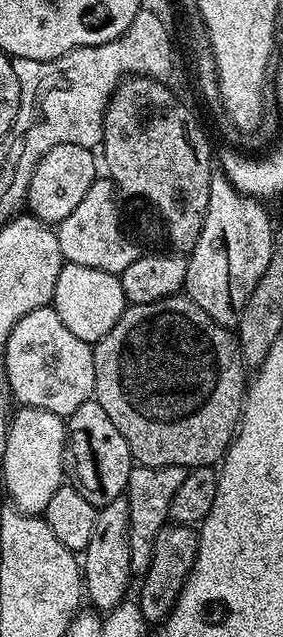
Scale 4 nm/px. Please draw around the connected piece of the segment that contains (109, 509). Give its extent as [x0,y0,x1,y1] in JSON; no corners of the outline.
[80,496,132,611]

